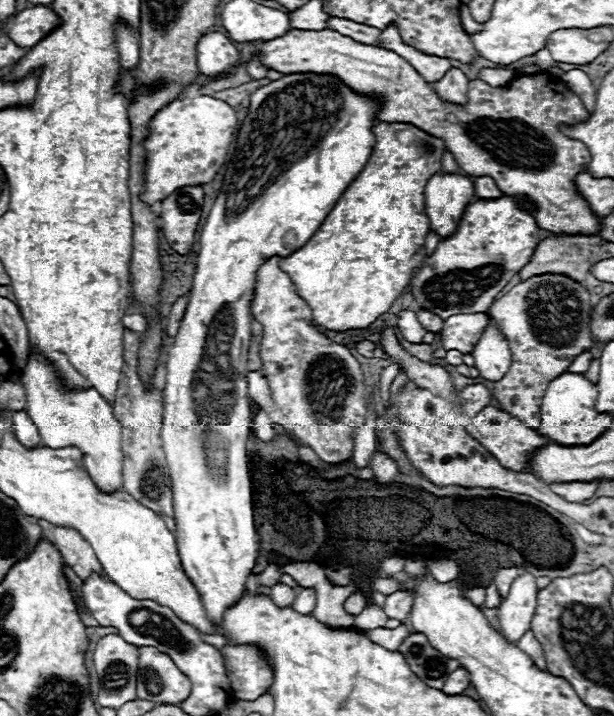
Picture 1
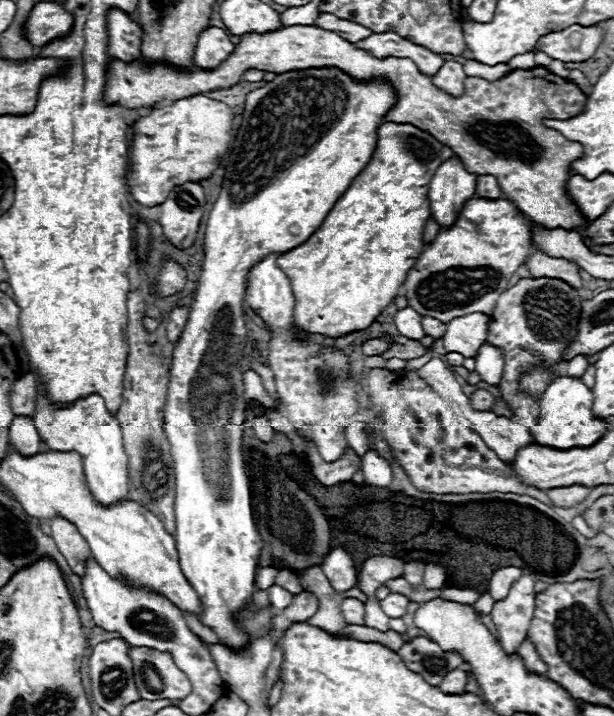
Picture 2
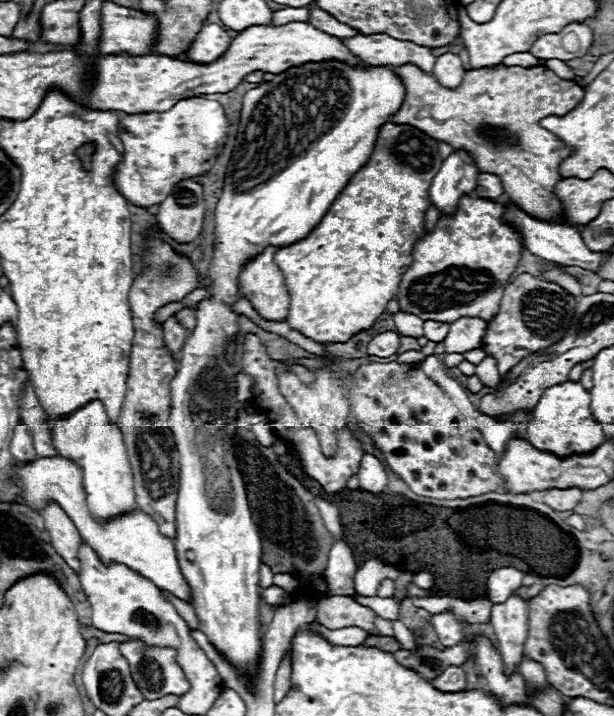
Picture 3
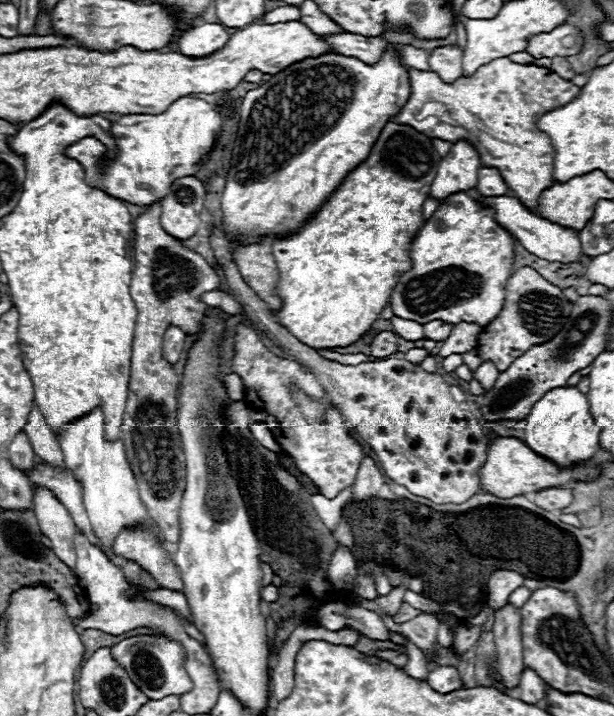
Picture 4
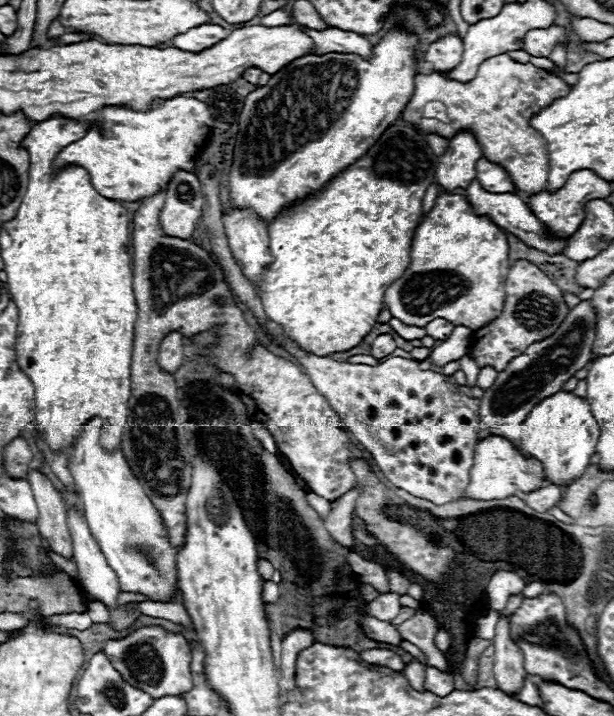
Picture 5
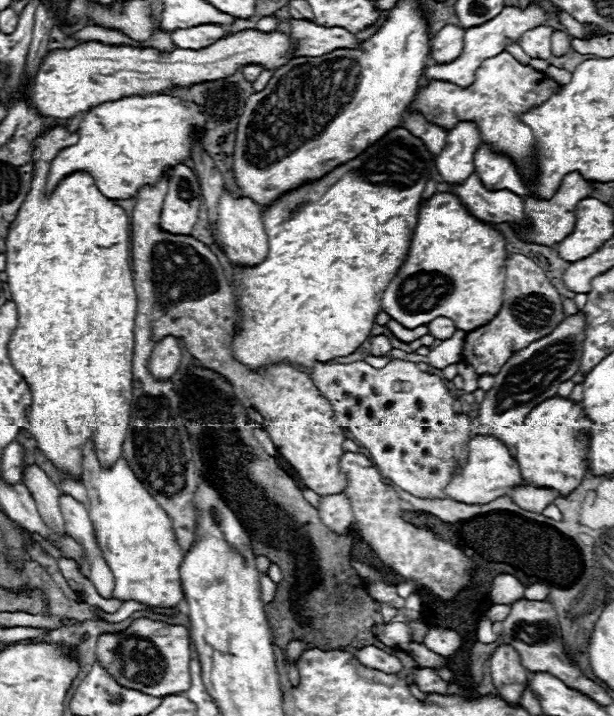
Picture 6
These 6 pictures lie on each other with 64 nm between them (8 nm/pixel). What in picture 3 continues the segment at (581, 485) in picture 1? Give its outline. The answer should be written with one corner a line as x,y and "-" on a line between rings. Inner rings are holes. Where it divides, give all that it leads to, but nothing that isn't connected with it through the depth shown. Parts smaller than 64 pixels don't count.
550,488
550,490
544,490
540,492
538,500
548,504
552,510
572,510
582,498
582,490
580,488
566,488
566,490
560,490
560,488

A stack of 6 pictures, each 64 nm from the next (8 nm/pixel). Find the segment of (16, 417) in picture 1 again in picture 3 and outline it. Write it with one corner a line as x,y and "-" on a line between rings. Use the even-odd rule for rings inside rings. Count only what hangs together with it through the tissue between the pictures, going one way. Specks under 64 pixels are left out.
18,426
12,434
12,440
10,440
10,452
14,456
16,462
32,462
36,460
36,450
34,450
34,442
32,442
32,434
24,428
24,426

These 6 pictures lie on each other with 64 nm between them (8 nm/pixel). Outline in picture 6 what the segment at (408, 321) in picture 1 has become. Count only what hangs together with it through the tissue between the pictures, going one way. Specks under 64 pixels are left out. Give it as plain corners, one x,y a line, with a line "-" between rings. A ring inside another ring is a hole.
390,320
388,322
388,330
398,338
398,340
402,340
402,342
414,342
414,340
418,340
420,336
426,336
428,334
428,328
426,326
418,326
418,328
414,328
414,330
410,330
410,328
404,328
402,324
398,324
396,320

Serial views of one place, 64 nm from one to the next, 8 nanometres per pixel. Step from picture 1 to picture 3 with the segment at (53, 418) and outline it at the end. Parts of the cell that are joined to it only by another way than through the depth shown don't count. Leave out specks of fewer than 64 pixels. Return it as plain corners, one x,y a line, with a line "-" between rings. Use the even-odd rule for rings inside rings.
94,400
88,406
74,412
72,416
56,420
56,422
48,420
46,424
52,432
54,448
64,458
74,460
82,468
86,502
94,520
106,522
114,516
136,510
134,480
132,480
132,470
130,470
124,440
122,440
122,432
110,428
110,420
104,412
102,402

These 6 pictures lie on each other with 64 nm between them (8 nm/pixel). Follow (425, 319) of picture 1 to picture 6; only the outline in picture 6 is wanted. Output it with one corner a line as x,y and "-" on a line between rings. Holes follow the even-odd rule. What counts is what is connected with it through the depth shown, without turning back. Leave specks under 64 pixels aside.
436,318
436,320
432,320
432,322
428,324
428,328
430,328
430,334
432,334
434,338
438,338
438,340
450,338
450,334
454,334
454,330
458,330
456,324
454,324
450,318

